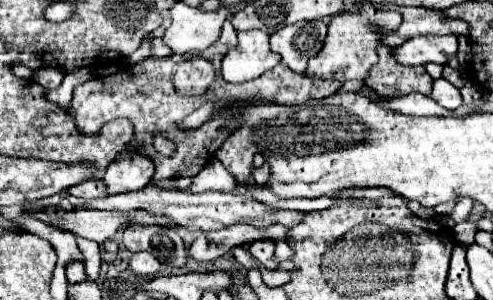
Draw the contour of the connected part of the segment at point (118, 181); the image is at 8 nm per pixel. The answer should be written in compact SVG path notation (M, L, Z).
M128 154L128 156L118 156L106 172L102 182L106 184L108 194L118 194L118 192L136 192L152 182L154 174L154 164L150 158L140 156L140 154Z

